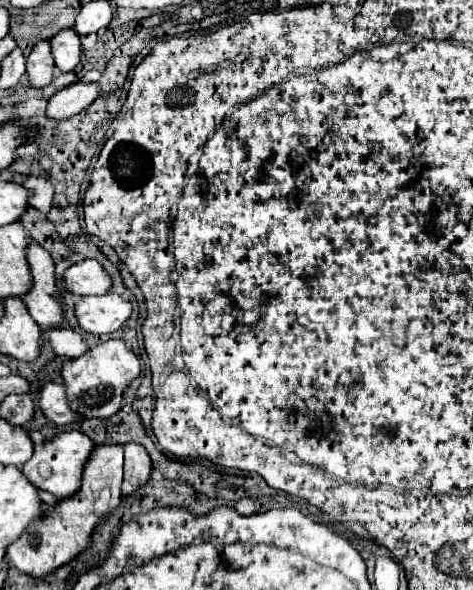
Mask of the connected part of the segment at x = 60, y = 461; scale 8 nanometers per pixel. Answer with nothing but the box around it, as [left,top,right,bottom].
[21,430,95,498]

